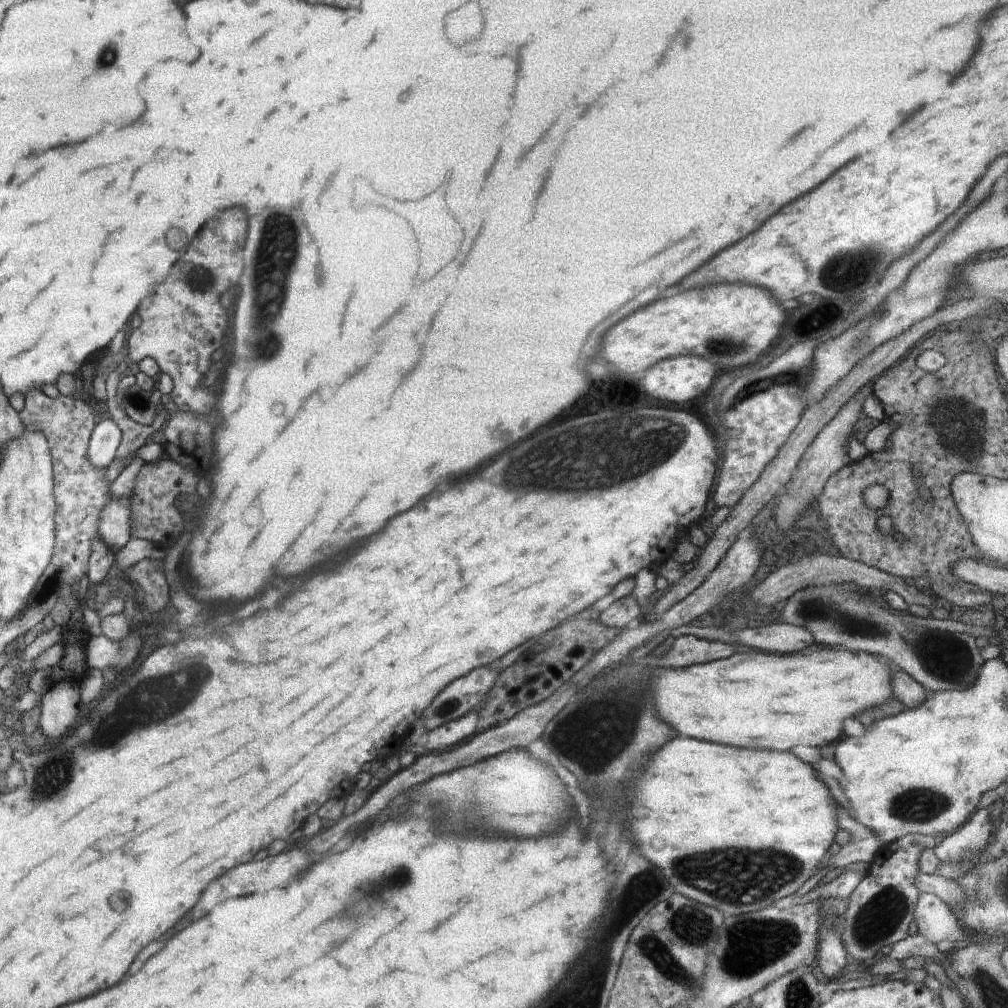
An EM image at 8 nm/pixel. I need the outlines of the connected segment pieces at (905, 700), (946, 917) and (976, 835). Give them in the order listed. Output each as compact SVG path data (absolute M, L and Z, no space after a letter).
M886 658L884 662L888 664L892 678L890 678L890 686L892 686L893 697L895 697L904 707L915 708L920 706L924 700L927 700L928 693L910 674L904 672L896 665L893 665Z
M920 892L914 906L914 921L918 925L919 934L936 945L943 940L958 944L963 933L967 933L960 929L958 920L944 900L931 893Z
M1004 800L979 807L969 821L938 843L933 851L938 861L964 862L983 853L1000 826Z

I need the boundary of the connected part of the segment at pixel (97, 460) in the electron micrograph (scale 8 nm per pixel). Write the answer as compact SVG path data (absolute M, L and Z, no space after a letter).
M112 419L96 424L87 448L90 464L97 469L107 469L115 459L121 441L121 430Z

